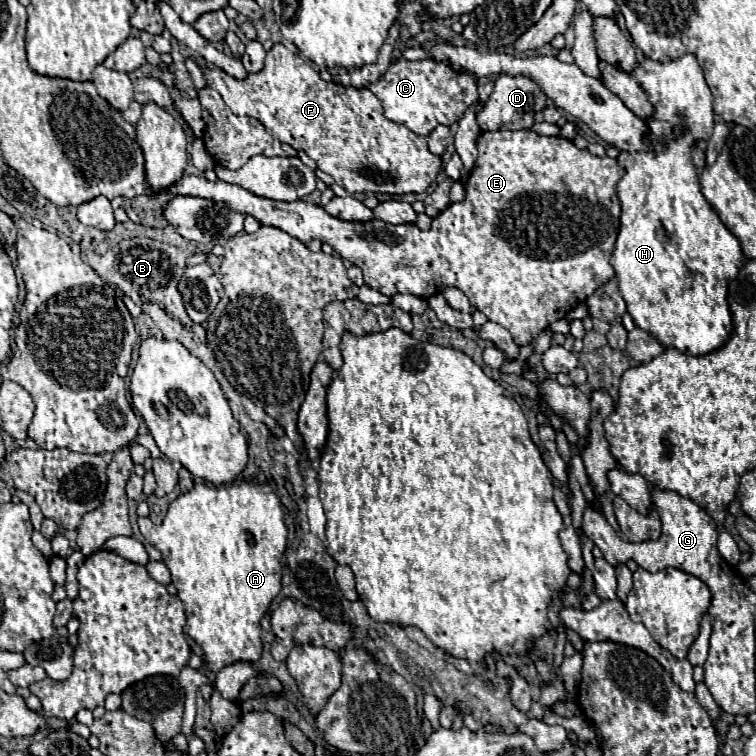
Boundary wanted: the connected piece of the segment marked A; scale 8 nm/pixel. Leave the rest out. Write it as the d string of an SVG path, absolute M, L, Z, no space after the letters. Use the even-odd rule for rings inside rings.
M242 481L240 485L218 487L210 483L196 483L192 491L180 495L168 507L168 513L160 527L156 525L156 529L152 529L154 523L149 517L139 517L138 525L148 543L162 553L162 559L172 573L172 585L178 589L178 599L184 603L186 611L184 634L194 639L198 645L190 647L192 653L202 657L204 667L208 667L214 673L238 661L256 663L262 655L260 619L266 615L272 599L280 591L282 557L288 535L276 489L270 483L250 485L246 481Z

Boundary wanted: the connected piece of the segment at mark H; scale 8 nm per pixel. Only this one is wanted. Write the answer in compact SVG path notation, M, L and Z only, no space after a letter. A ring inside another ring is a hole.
M684 55L682 59L676 59L676 61L668 61L668 63L660 63L660 61L652 61L652 59L644 59L642 63L638 63L636 71L632 73L634 79L644 87L644 91L648 93L652 105L654 105L654 115L650 119L646 119L648 127L650 127L650 137L648 137L648 151L646 153L620 153L618 155L618 163L626 169L626 175L620 179L616 191L618 191L618 199L622 203L622 217L620 217L620 231L618 231L618 239L616 239L616 249L612 253L612 259L610 259L610 265L614 267L616 271L616 279L618 279L618 287L622 291L622 297L626 301L626 307L628 307L628 313L632 315L634 323L648 331L652 337L656 337L664 347L674 347L678 349L680 353L684 355L706 355L710 351L716 351L720 349L728 337L732 335L734 331L734 325L732 325L732 313L730 313L730 307L728 307L728 301L726 301L726 295L728 295L728 283L738 275L743 262L744 255L742 255L742 249L740 249L740 243L738 239L722 225L722 221L718 219L716 211L710 207L710 203L704 199L704 195L700 193L700 183L698 183L698 175L694 171L694 163L692 163L692 157L690 157L690 145L696 145L698 139L710 139L712 135L712 127L714 127L714 113L712 113L712 93L704 81L704 75L702 75L702 69L696 61L694 55Z

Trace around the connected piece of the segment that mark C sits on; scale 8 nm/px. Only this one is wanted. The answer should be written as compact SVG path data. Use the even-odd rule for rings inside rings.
M400 59L390 65L386 75L370 85L370 91L382 101L384 115L408 127L416 135L428 137L436 125L452 125L460 121L468 107L480 111L484 105L478 99L476 79L468 77L468 73L456 73L448 65L426 59L426 61L406 61Z

